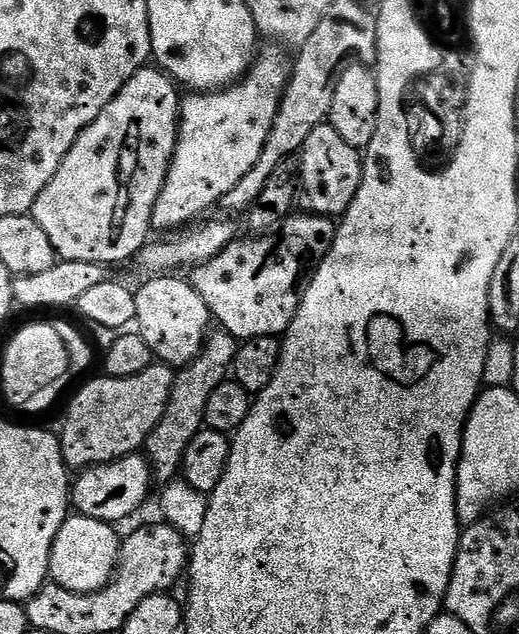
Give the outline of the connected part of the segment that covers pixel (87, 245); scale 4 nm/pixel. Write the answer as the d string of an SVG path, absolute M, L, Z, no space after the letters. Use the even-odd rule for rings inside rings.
M142 68L142 70L110 100L107 104L107 108L103 108L103 112L99 112L99 116L94 122L77 137L75 144L71 144L71 152L67 152L67 156L63 156L63 164L59 164L59 172L55 172L55 176L51 176L47 188L43 188L43 192L39 192L39 196L35 200L31 217L37 221L39 228L43 228L43 232L47 232L47 240L51 240L51 248L55 248L58 259L66 262L70 262L71 260L83 260L84 262L100 262L102 264L110 264L109 262L128 263L144 248L146 242L150 241L155 200L159 200L159 192L163 188L169 166L173 163L173 153L177 147L177 132L179 129L182 99L180 97L177 98L178 87L164 70L160 68L149 69L150 68Z

